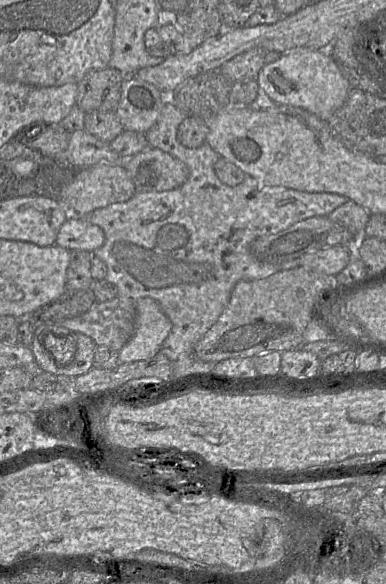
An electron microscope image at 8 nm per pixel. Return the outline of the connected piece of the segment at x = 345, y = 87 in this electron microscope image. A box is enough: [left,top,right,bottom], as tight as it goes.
[256,47,350,121]

